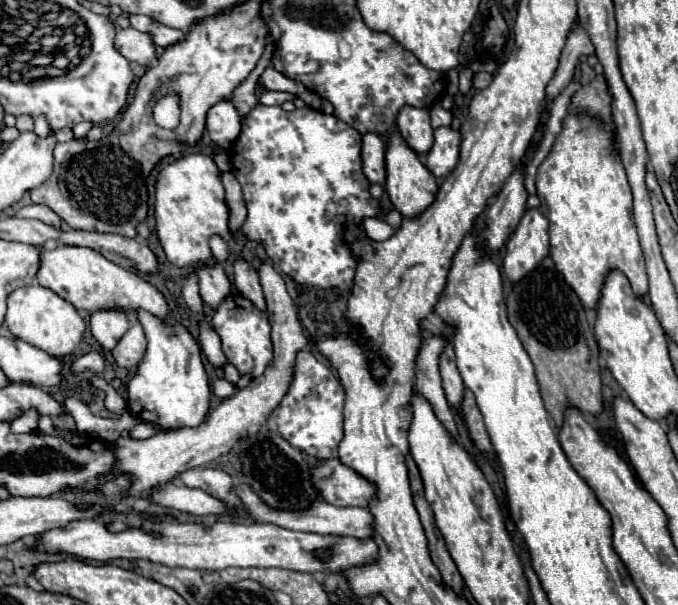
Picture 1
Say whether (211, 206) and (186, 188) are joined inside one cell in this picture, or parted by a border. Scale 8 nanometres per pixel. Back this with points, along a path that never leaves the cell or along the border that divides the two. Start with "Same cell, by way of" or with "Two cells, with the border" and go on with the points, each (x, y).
Same cell, by way of (200, 195)

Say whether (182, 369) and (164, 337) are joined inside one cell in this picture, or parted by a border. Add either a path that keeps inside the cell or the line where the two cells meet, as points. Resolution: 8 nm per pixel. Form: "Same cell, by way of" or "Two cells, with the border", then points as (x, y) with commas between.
Same cell, by way of (180, 361)

